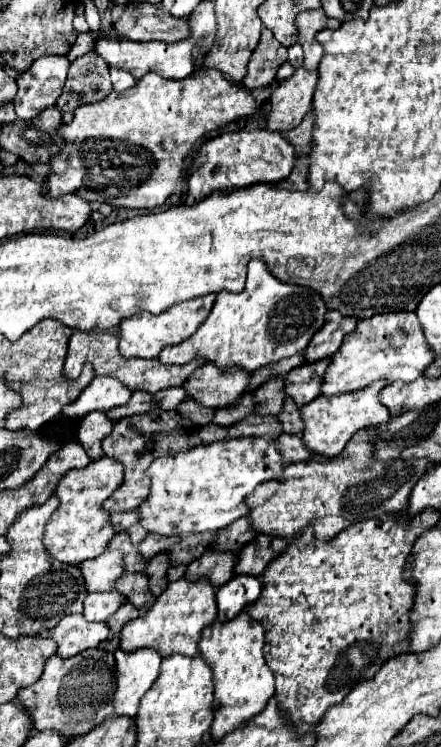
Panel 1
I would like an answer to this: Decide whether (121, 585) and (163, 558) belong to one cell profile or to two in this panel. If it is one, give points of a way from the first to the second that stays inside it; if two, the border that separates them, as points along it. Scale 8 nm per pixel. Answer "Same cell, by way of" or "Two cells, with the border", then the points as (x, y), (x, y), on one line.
Two cells, with the border (145, 572), (145, 575), (147, 575), (147, 577), (149, 578), (150, 590), (155, 594), (156, 598)

